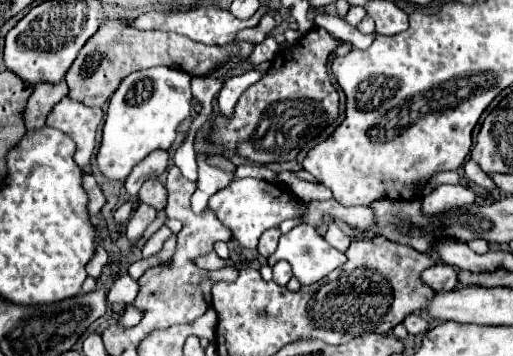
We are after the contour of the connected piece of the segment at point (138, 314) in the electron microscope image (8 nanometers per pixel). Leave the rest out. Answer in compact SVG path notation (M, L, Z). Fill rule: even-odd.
M128 305L126 313L120 317L120 325L124 325L124 329L130 329L136 323L140 323L140 319L142 319L142 311L138 311L138 307L134 305Z

